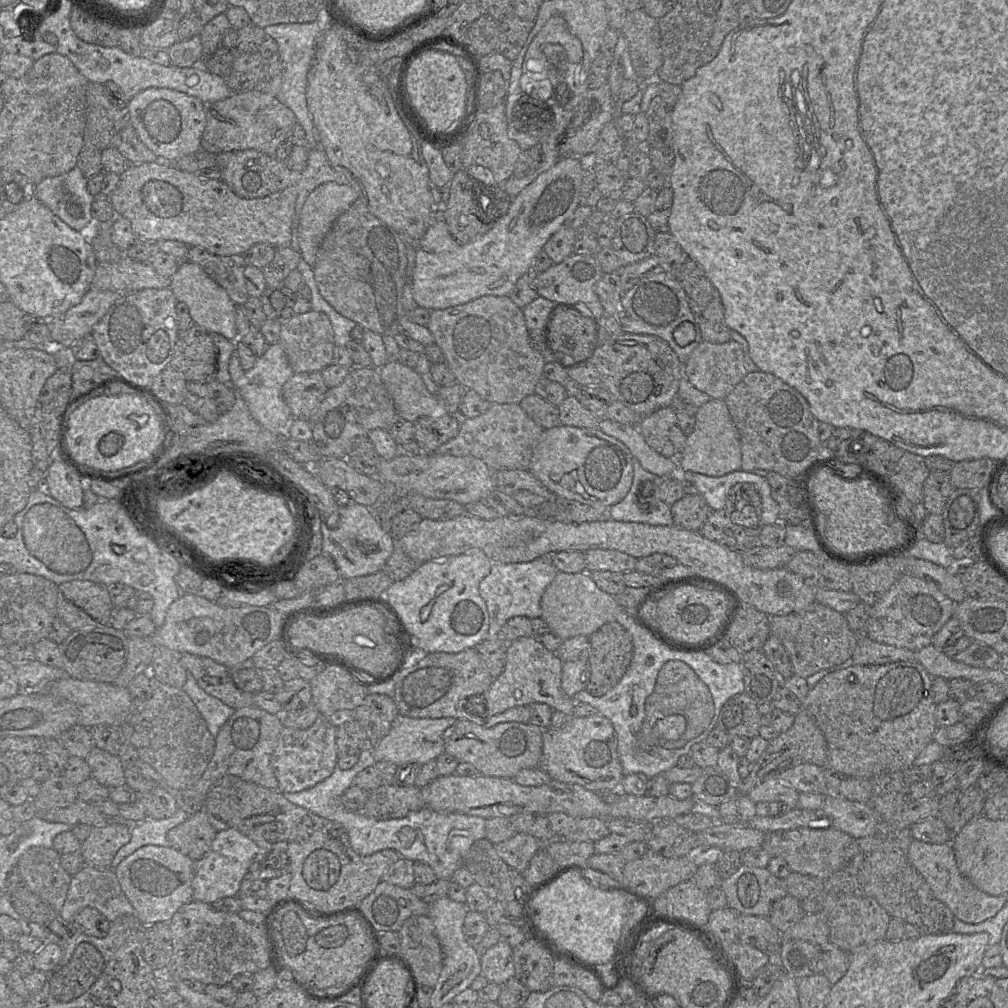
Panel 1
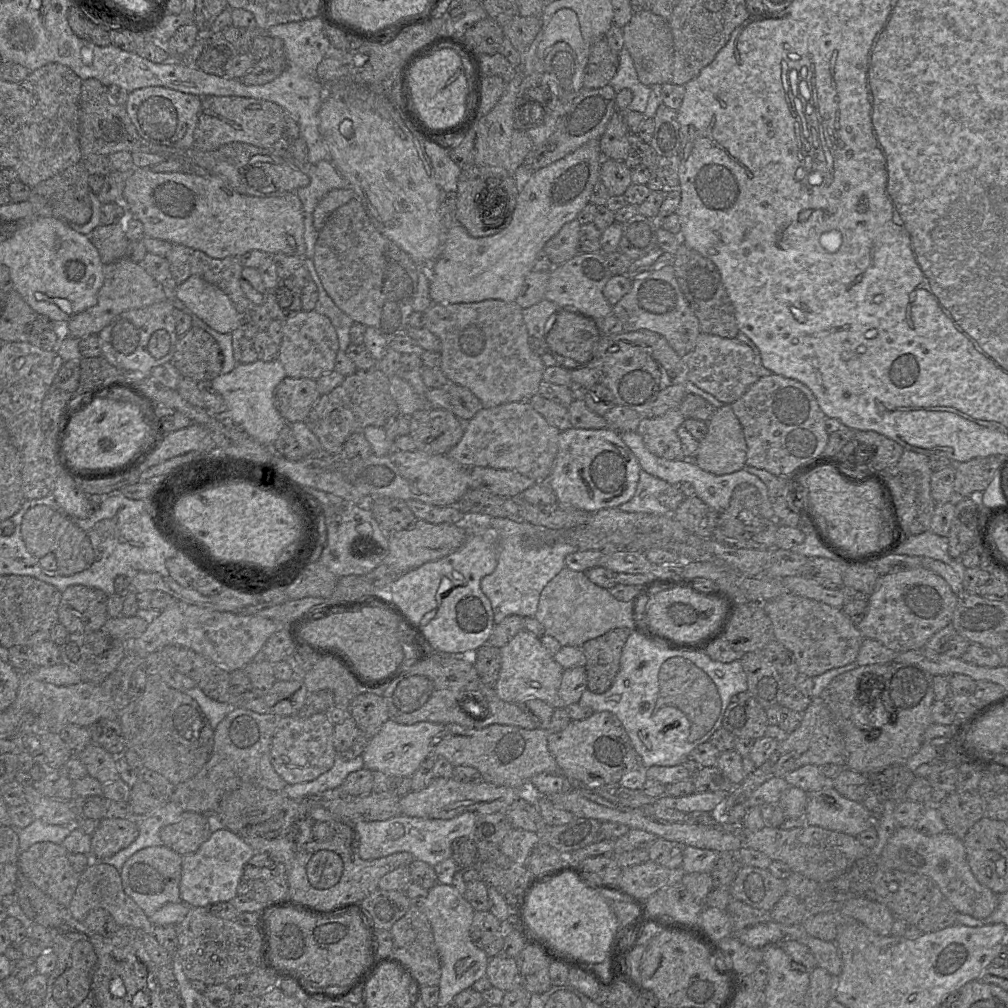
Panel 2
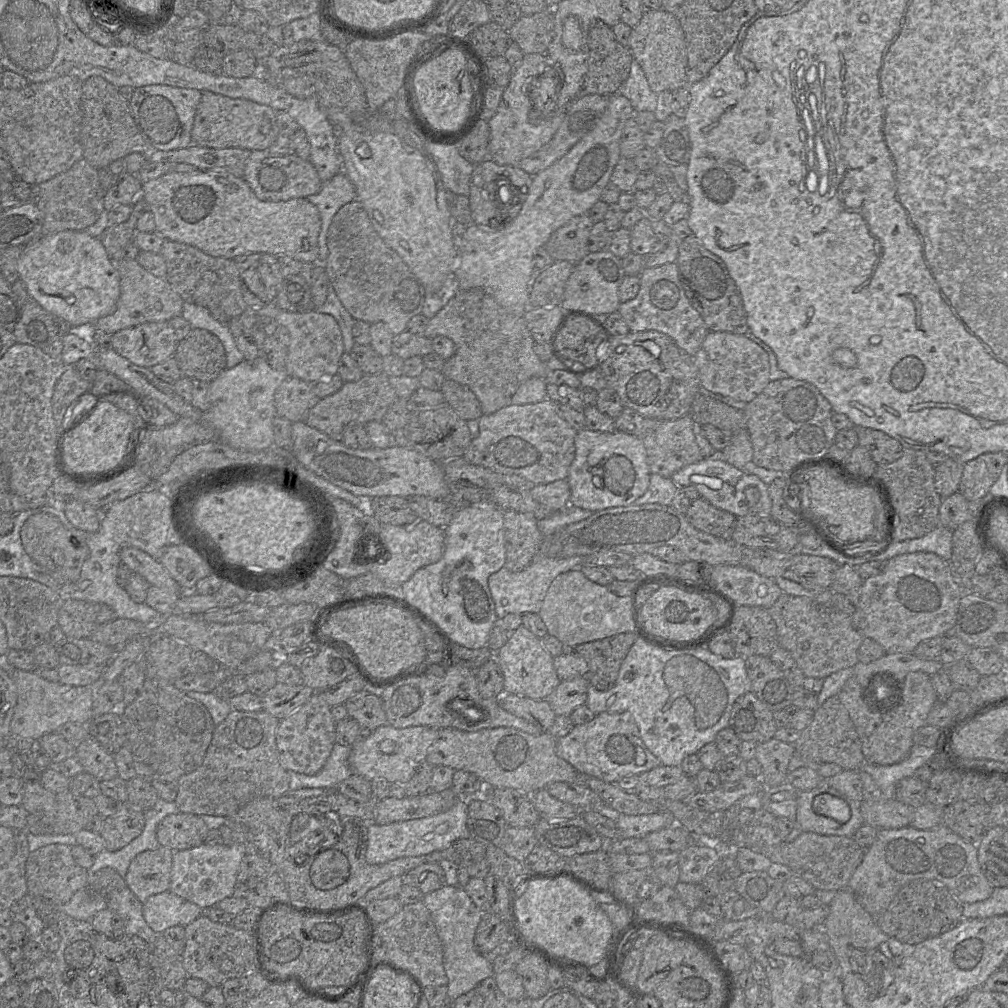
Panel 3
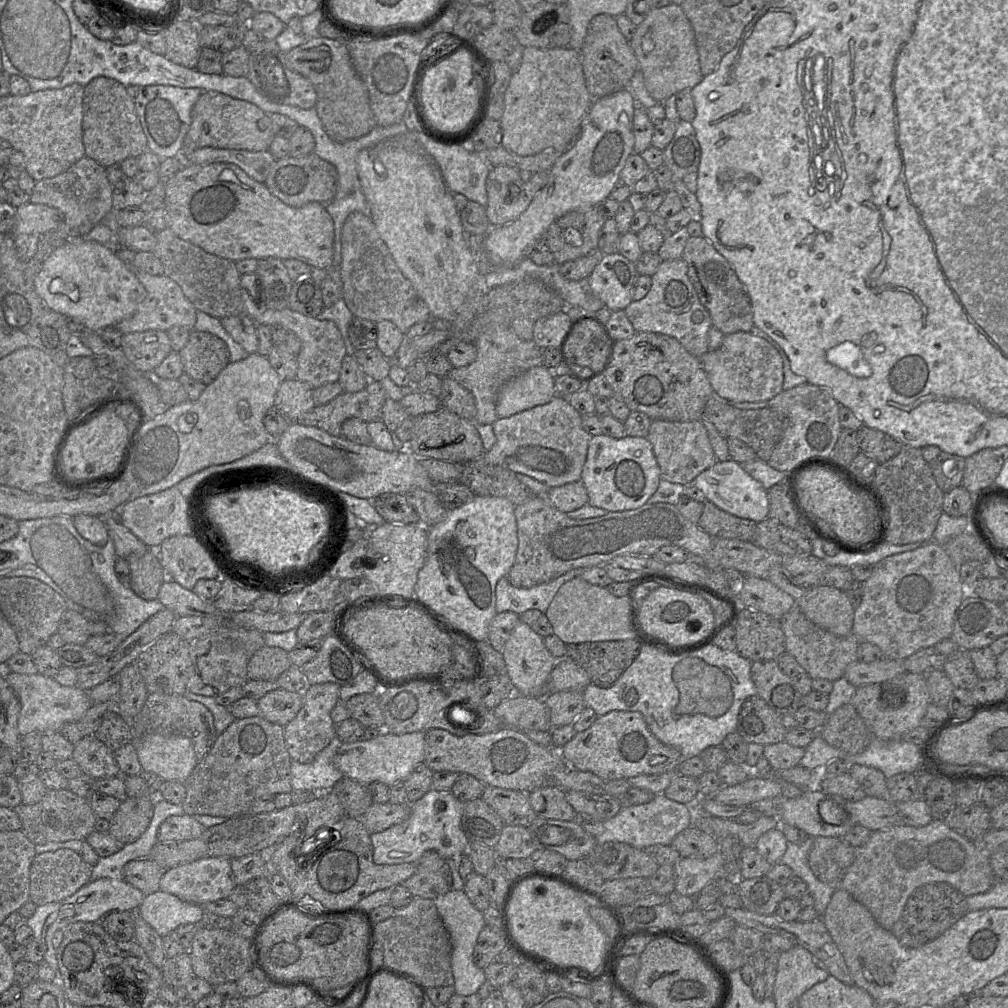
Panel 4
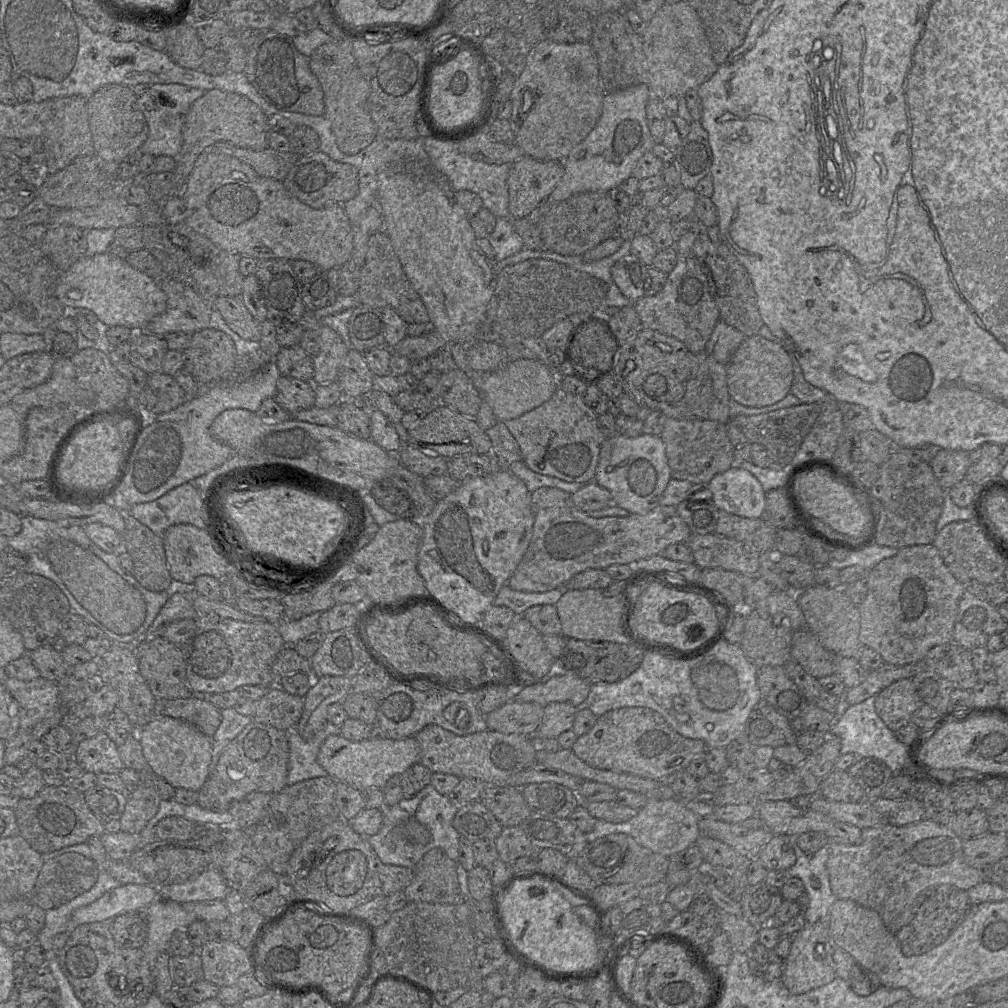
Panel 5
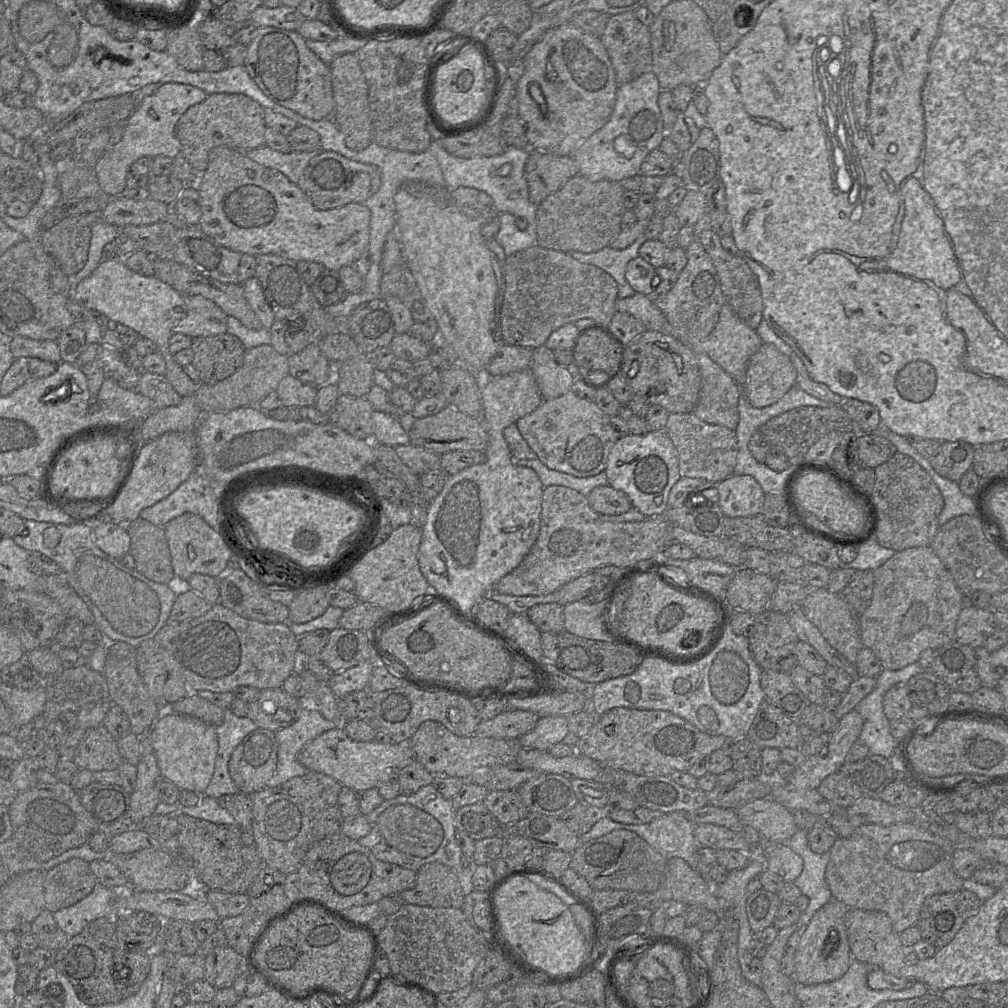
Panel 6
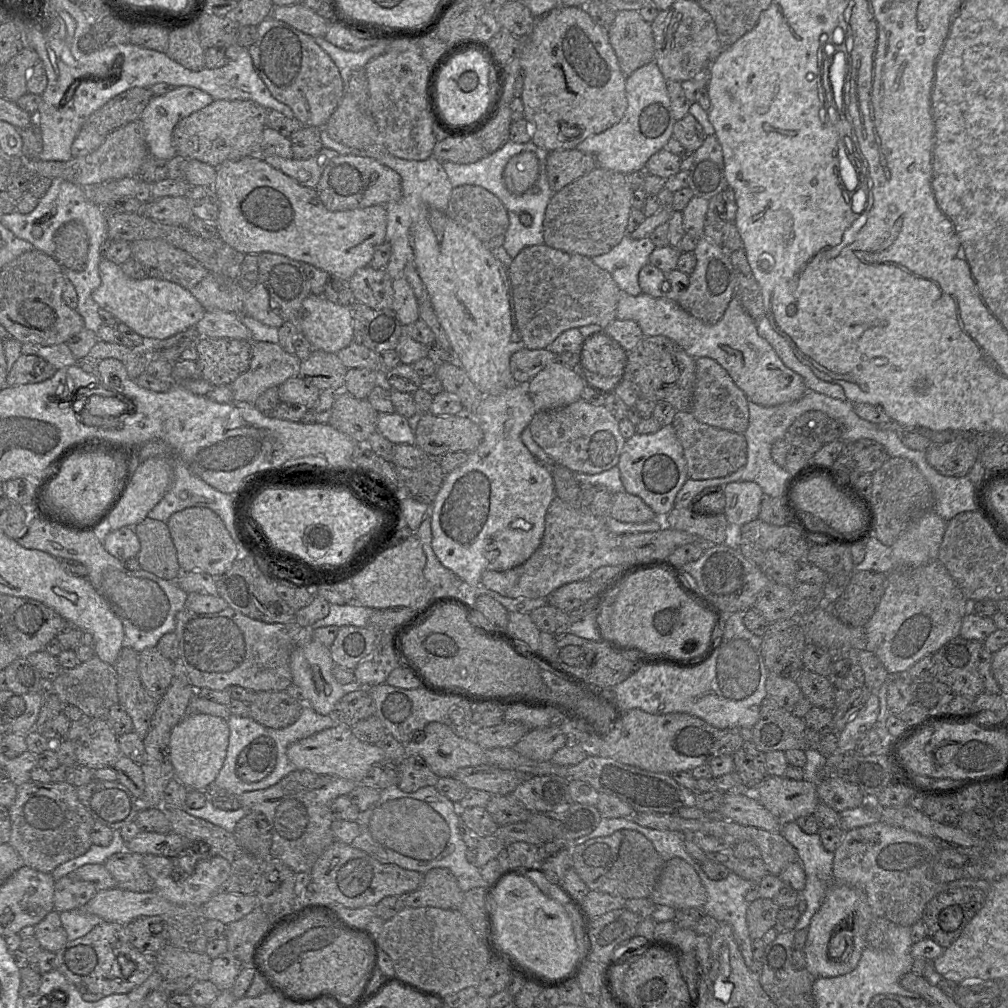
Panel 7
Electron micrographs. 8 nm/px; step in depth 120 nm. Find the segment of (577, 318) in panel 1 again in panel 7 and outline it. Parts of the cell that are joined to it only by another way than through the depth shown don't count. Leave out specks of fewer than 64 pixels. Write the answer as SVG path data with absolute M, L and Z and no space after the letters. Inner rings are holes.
M603 336L590 339L580 353L580 367L592 374L617 377L625 367L623 352Z

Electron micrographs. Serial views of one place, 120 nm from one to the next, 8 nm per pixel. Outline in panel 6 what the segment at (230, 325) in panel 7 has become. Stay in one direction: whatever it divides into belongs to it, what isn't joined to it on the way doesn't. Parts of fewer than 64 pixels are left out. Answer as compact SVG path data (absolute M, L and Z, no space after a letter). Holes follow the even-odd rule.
M183 295L187 315L174 327L174 333L182 333L192 339L227 333L228 316L212 301L194 295Z

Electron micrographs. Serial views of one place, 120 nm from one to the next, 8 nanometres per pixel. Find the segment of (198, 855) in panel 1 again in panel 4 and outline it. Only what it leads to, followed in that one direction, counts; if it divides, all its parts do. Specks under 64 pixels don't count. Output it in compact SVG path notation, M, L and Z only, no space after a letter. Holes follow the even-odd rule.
M187 814L167 817L157 831L158 842L181 842L193 840L201 835L204 827Z

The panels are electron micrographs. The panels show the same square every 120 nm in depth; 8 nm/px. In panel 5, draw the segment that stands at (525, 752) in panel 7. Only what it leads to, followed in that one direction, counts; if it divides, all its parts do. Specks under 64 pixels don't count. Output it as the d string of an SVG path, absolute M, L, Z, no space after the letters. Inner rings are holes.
M551 702L543 707L542 722L533 736L557 738L562 732L572 729L578 708L567 702Z

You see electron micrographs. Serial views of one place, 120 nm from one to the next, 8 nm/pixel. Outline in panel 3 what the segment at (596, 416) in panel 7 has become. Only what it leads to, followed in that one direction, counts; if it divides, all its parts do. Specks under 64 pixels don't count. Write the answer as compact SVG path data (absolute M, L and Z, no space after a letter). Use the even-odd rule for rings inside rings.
M550 399L524 405L509 404L479 418L479 435L463 457L467 462L501 474L515 474L530 485L566 480L575 458L576 431L559 416L559 405Z

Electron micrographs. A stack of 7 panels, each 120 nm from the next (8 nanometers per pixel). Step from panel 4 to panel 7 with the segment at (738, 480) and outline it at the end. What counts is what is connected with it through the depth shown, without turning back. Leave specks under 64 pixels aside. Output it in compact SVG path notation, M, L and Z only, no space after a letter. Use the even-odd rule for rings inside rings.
M752 481L728 483L723 487L725 495L725 514L730 525L742 526L759 518L764 493Z

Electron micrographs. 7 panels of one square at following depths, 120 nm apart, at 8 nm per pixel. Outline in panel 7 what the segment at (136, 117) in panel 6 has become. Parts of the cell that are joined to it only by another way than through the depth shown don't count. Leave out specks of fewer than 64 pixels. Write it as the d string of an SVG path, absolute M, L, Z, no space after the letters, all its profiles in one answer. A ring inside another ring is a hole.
M176 86L163 95L154 95L143 110L140 121L145 130L145 141L150 155L170 160L177 154L173 129L183 118L206 107L214 99L205 91L192 86Z

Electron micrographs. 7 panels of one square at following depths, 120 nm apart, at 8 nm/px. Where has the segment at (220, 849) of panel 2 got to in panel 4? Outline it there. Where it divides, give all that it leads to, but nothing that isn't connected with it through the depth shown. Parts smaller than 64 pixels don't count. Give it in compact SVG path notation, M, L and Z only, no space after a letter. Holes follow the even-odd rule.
M207 857L164 870L160 879L159 890L170 893L188 903L203 906L209 902L228 898L234 886L231 859Z

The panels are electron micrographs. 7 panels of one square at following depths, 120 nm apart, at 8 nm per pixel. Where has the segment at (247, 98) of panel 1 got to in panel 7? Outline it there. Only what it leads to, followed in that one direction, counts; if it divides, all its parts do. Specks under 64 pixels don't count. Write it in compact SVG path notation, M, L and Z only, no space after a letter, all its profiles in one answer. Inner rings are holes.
M213 100L206 107L181 119L173 129L177 154L187 159L196 159L218 168L226 161L235 161L247 156L258 155L262 150L262 132L265 128L266 108L251 100Z

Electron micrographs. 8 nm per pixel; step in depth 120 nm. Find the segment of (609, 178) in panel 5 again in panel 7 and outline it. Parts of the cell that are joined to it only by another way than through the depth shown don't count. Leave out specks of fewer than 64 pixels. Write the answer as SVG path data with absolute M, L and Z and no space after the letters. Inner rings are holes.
M654 61L626 77L625 94L627 108L622 119L605 131L587 137L576 148L592 154L598 167L627 175L644 170L649 158L665 147L672 137L676 120L667 93L667 81Z

